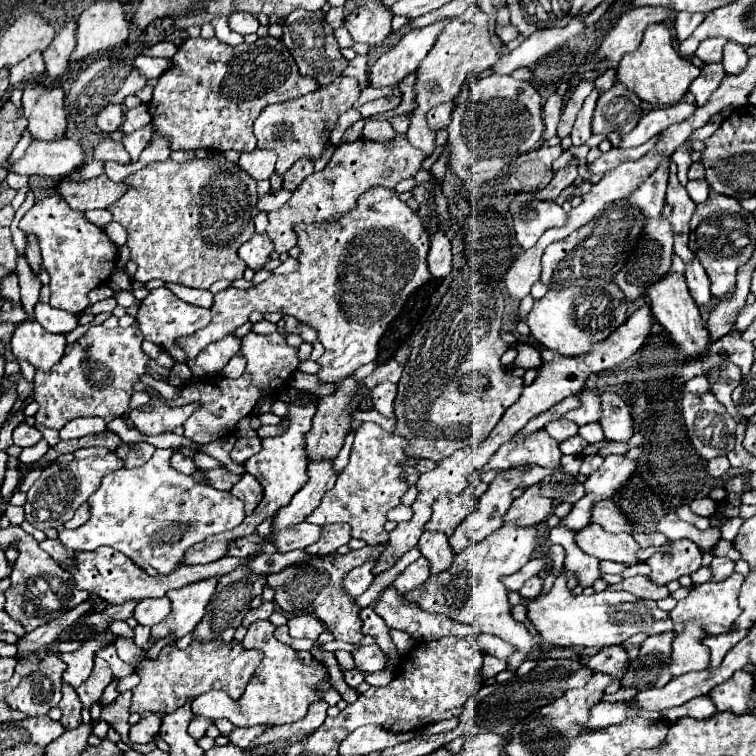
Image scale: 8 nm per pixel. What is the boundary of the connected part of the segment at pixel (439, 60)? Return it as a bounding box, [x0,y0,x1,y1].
[407,16,501,156]

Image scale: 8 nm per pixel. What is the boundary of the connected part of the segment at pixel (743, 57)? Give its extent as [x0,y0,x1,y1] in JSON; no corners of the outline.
[723,42,749,74]

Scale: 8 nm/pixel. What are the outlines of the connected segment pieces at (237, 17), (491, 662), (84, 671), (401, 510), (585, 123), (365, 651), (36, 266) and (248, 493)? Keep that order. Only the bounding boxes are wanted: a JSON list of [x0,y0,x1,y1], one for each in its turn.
[[229,12,259,36],[481,655,507,680],[61,634,111,688],[387,504,413,522],[571,90,599,146],[353,644,385,672],[27,236,41,276],[231,474,263,514]]

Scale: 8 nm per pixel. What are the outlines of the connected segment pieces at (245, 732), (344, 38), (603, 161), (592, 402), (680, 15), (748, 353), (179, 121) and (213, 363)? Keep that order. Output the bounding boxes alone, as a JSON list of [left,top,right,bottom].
[[229,726,273,746],[333,20,353,48],[589,136,661,174],[563,388,601,426],[675,12,705,40],[711,332,755,376],[149,38,317,152],[189,334,241,376]]

